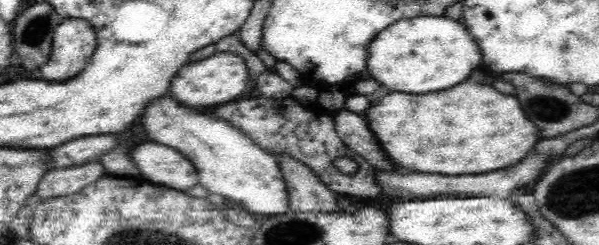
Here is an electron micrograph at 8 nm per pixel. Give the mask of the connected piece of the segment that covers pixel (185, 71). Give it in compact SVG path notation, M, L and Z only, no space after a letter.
M215 51L212 56L198 60L193 58L186 63L172 79L168 94L181 105L204 108L210 104L233 102L250 86L246 61L233 52Z

